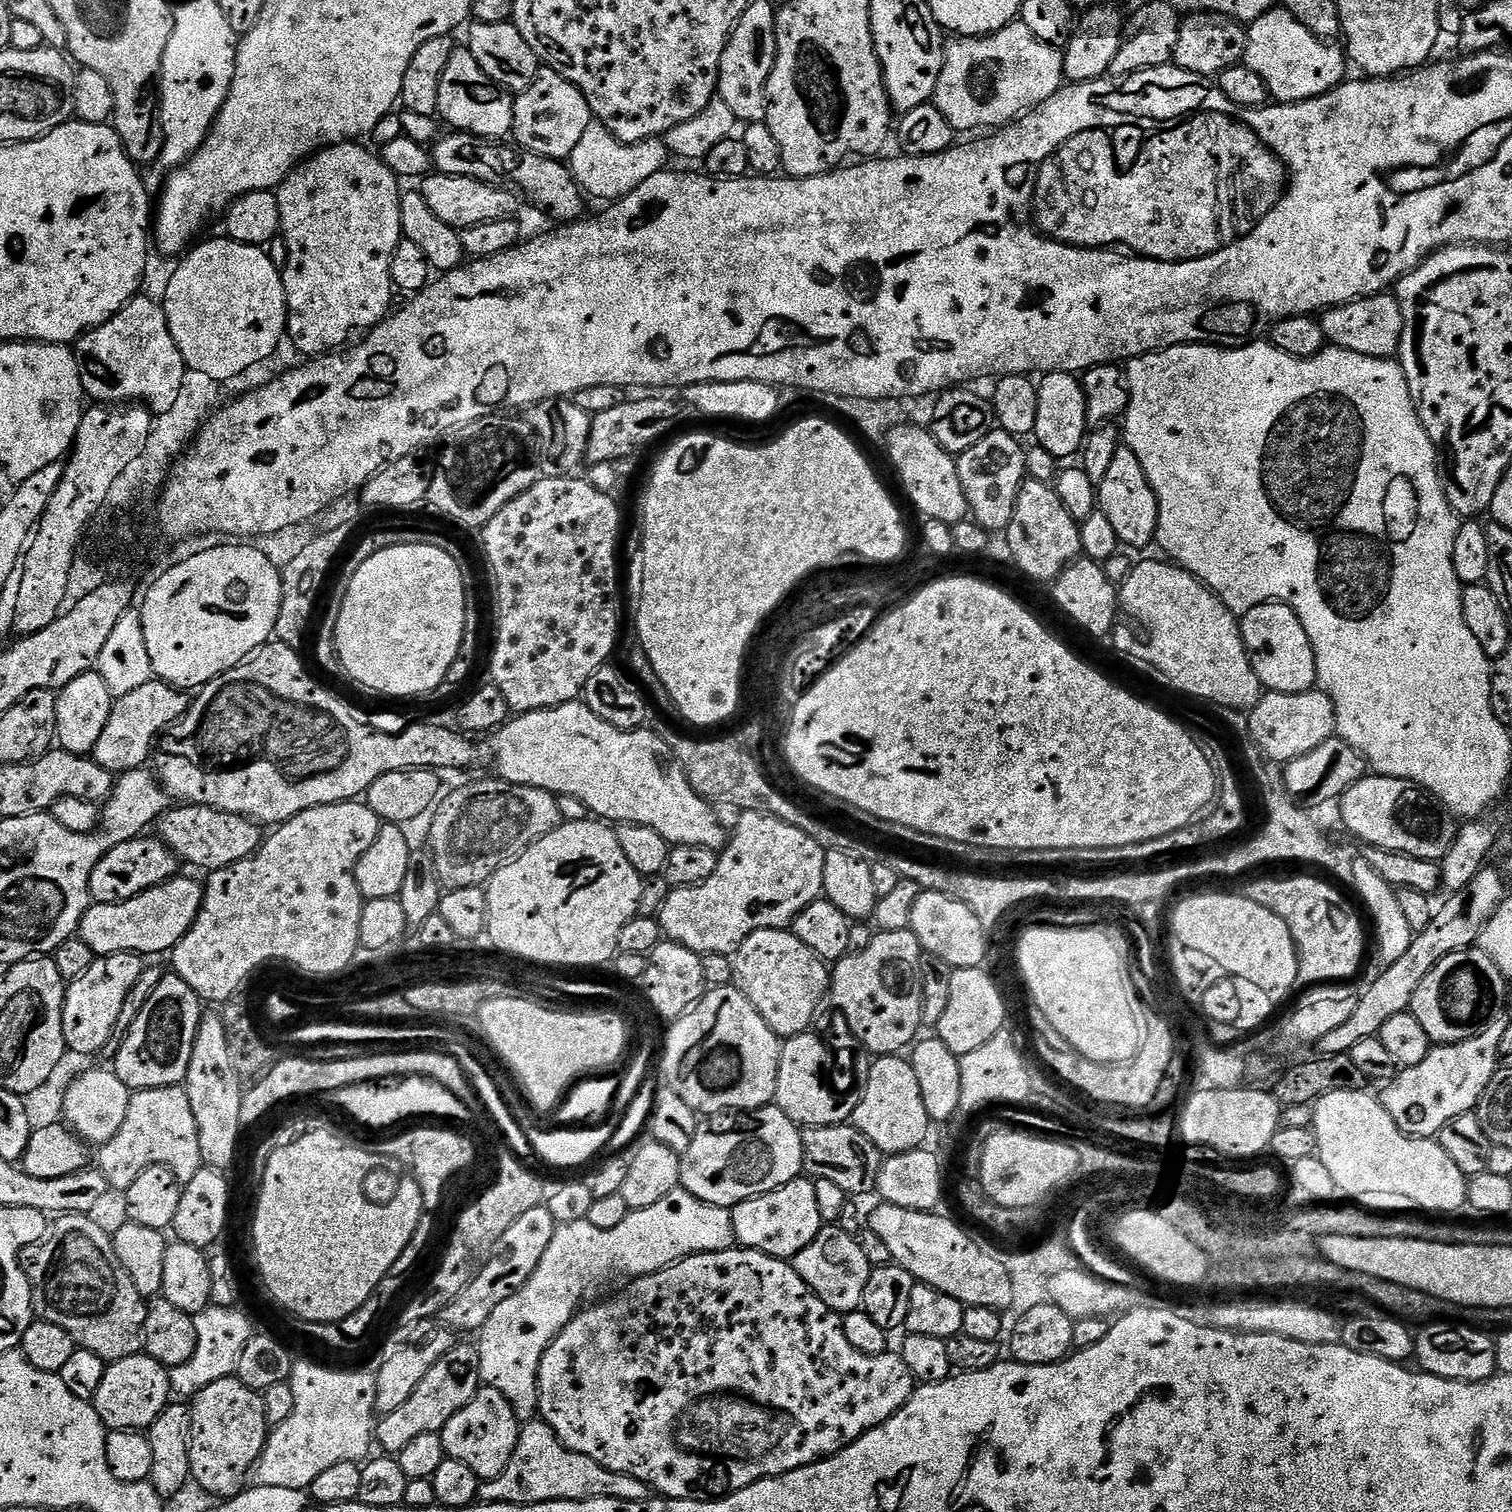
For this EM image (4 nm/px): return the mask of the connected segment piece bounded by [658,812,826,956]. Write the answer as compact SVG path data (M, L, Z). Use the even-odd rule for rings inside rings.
M740 812L737 817L736 829L731 829L728 842L720 852L714 875L698 886L671 889L666 902L660 907L658 919L663 935L701 956L731 956L739 950L742 942L746 942L746 938L750 938L750 934L758 930L787 929L796 916L806 910L806 906L810 906L810 902L824 896L826 849L814 842L810 834L798 830L798 826L790 826L790 822L782 822L768 812Z

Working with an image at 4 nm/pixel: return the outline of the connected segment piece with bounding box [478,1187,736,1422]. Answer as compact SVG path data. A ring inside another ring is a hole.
M676 1188L670 1194L666 1194L666 1198L661 1198L658 1202L654 1202L654 1206L646 1206L629 1211L625 1220L619 1226L614 1226L614 1230L598 1230L598 1226L590 1226L588 1219L579 1220L578 1222L570 1222L569 1224L561 1224L557 1227L553 1240L546 1250L546 1254L542 1254L542 1262L538 1262L538 1266L534 1269L534 1274L530 1274L530 1278L526 1278L526 1282L514 1294L510 1294L510 1298L506 1298L506 1302L501 1302L494 1310L494 1314L490 1314L490 1318L486 1318L486 1322L480 1327L478 1333L478 1358L480 1359L480 1379L487 1387L498 1390L502 1394L502 1398L506 1398L506 1402L510 1402L510 1406L514 1410L514 1414L522 1422L527 1422L539 1413L540 1403L538 1402L538 1366L542 1362L542 1354L550 1346L550 1342L563 1330L567 1324L572 1321L578 1309L581 1307L584 1295L588 1292L588 1287L595 1280L604 1280L611 1272L629 1272L629 1277L649 1276L658 1270L668 1268L678 1261L684 1260L687 1256L694 1254L702 1254L703 1252L721 1252L736 1244L736 1235L734 1234L734 1222L732 1221L732 1209L723 1208L722 1206L710 1206L706 1202L702 1202L698 1198L694 1198L686 1191L685 1188Z

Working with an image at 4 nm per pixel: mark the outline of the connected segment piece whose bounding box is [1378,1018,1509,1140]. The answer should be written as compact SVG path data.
M1500 1019L1489 1020L1475 1036L1462 1042L1434 1046L1418 1066L1400 1068L1394 1079L1383 1085L1384 1093L1379 1093L1379 1102L1386 1114L1394 1118L1400 1132L1430 1140L1439 1137L1446 1122L1475 1109L1498 1067L1498 1042L1502 1042L1509 1023L1507 1019Z

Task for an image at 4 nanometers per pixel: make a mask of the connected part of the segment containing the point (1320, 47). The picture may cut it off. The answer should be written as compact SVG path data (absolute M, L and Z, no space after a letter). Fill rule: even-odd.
M1282 6L1272 8L1266 14L1247 25L1246 50L1243 63L1266 82L1268 95L1282 104L1297 104L1325 96L1331 88L1345 83L1344 64L1346 52L1339 43L1314 35L1294 14Z

